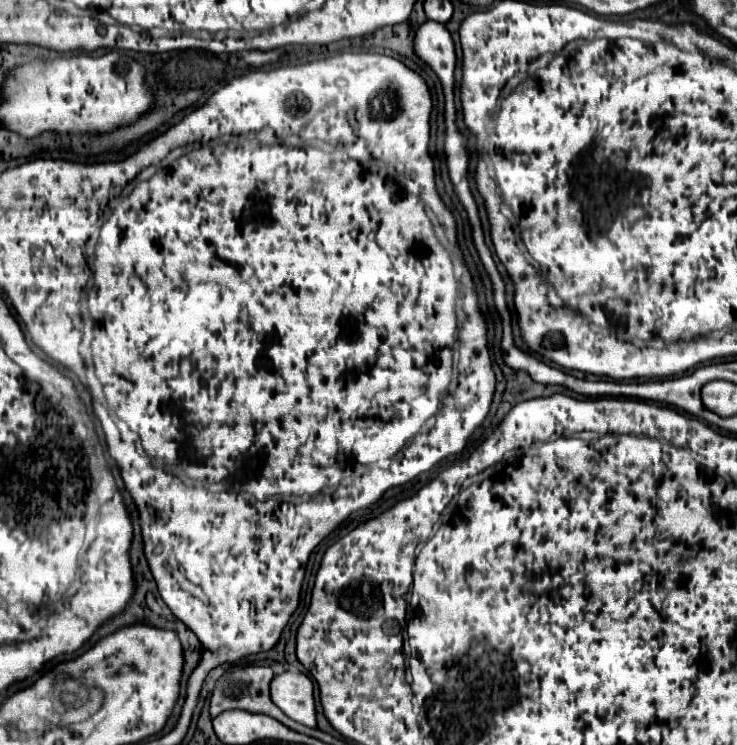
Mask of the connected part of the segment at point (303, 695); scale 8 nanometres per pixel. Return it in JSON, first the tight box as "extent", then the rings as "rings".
{"extent":[270,672,316,728],"rings":[[[282,672],[270,684],[274,704],[292,720],[316,728],[314,684],[302,672]]]}

